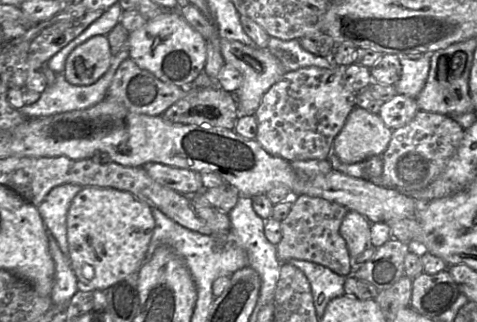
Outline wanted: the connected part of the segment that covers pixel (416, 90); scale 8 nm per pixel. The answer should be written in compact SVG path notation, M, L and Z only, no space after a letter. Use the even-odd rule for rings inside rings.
M430 57L412 60L400 58L402 72L399 81L394 85L397 93L416 98L425 86L429 69Z

